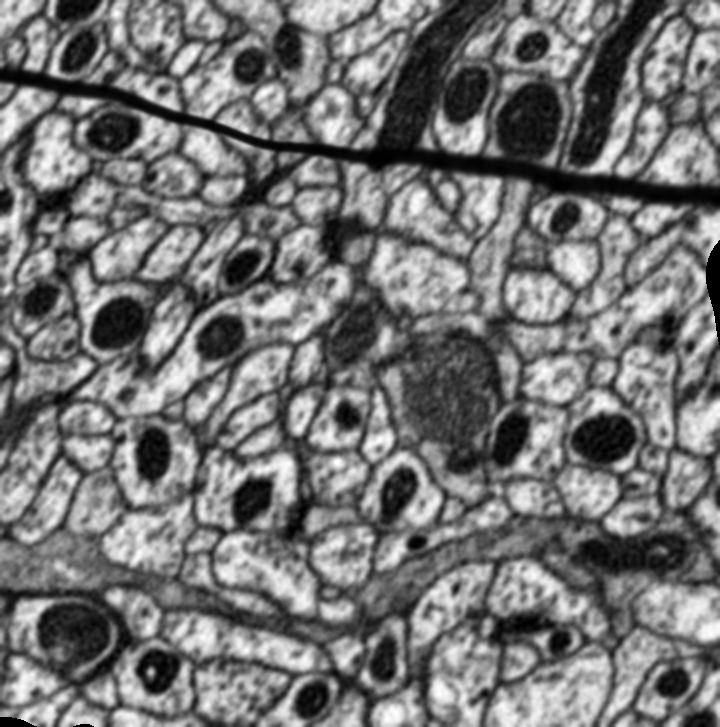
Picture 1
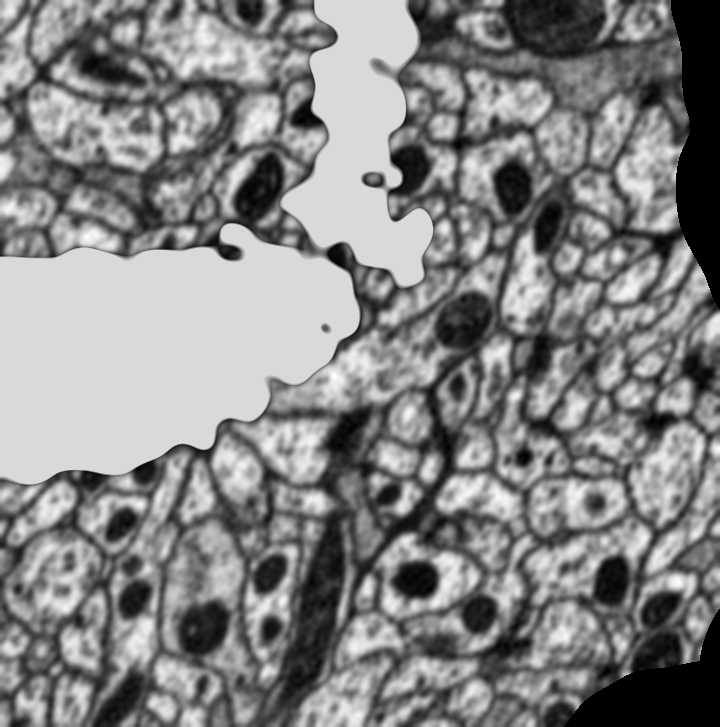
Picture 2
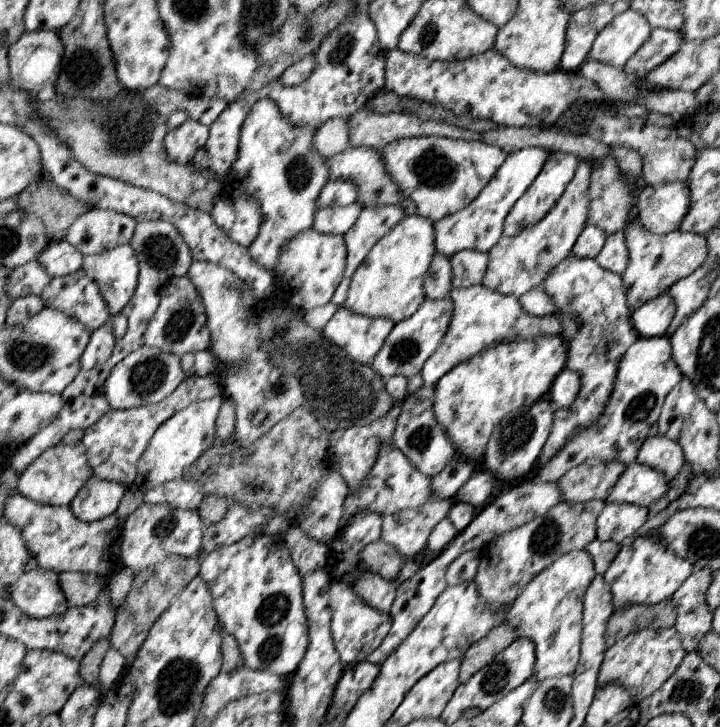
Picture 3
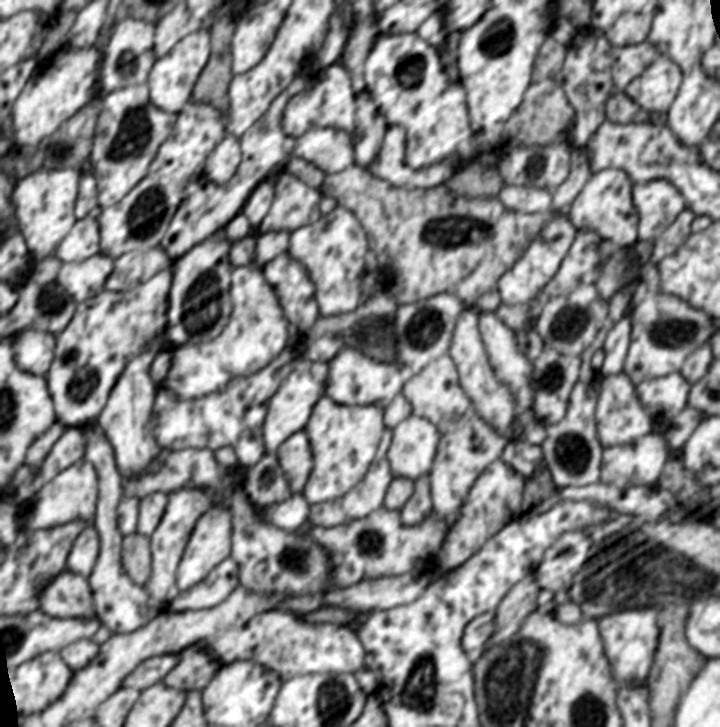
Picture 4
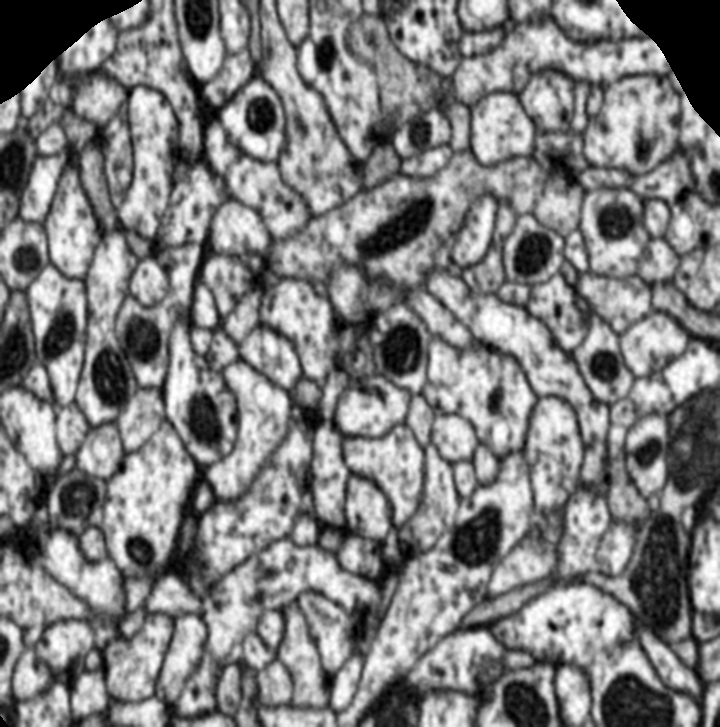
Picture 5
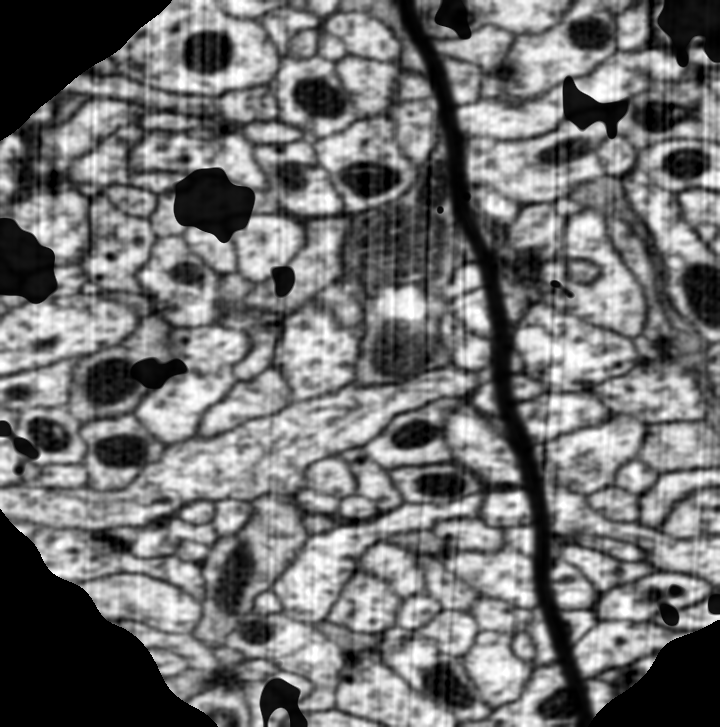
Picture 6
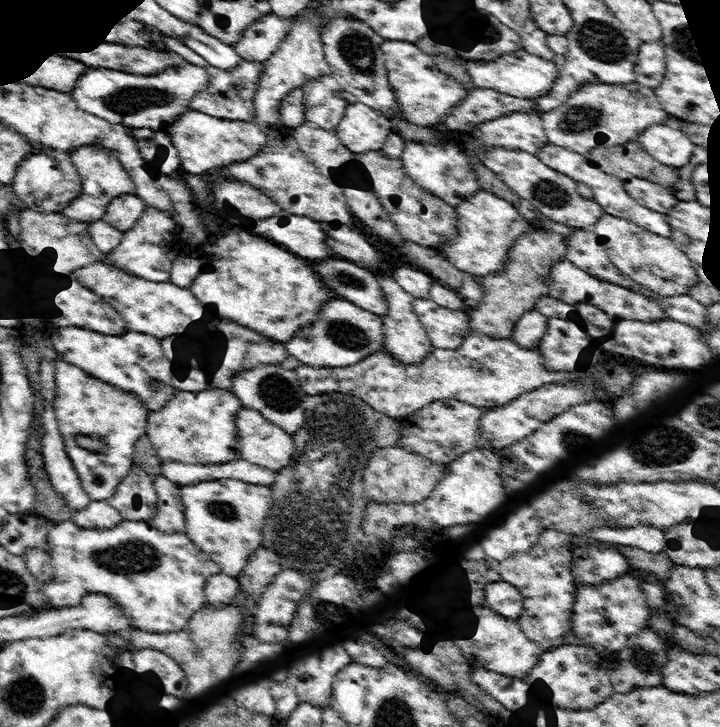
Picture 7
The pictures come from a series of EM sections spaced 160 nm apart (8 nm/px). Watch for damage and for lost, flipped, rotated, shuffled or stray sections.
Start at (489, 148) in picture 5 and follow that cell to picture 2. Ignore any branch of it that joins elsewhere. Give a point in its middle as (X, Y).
(61, 498)

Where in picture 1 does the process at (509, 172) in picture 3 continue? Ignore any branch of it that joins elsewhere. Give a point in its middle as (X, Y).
(264, 492)

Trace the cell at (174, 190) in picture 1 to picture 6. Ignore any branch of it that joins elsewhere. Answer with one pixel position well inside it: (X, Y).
(417, 611)

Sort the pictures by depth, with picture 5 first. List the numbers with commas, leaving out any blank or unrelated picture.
5, 4, 3, 7, 6, 1, 2

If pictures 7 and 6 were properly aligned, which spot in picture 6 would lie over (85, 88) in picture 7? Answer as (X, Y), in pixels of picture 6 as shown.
(685, 602)

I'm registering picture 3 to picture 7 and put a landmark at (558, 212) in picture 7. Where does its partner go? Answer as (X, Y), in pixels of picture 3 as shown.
(477, 674)

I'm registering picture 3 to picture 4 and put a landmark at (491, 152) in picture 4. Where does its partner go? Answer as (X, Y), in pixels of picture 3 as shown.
(203, 556)

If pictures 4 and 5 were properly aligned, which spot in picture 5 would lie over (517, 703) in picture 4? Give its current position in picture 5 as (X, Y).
(680, 607)

